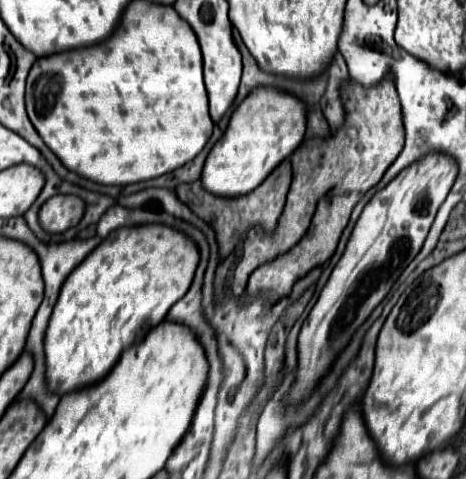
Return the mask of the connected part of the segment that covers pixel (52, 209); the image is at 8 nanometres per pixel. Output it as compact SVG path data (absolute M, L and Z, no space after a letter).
M55 194L49 198L39 212L39 222L47 232L65 232L81 222L85 202L73 194Z

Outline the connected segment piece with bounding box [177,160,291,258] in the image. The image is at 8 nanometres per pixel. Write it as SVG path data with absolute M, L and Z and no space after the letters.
M285 160L281 162L281 166L273 170L273 174L269 174L269 178L265 178L265 182L261 182L261 186L257 186L257 190L251 190L241 198L221 198L215 194L207 194L207 190L201 188L201 180L195 180L191 184L179 184L177 196L183 204L189 204L195 210L195 214L199 214L203 220L207 220L215 228L219 252L221 252L221 258L225 258L235 250L235 246L243 240L247 230L253 228L255 224L261 224L265 230L275 228L277 218L281 216L285 206L289 184L291 184L291 162Z

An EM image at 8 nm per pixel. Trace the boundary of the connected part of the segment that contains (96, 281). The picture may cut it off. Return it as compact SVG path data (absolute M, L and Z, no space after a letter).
M165 224L113 230L69 274L61 288L45 334L47 388L65 394L105 378L121 352L143 336L143 324L159 324L169 308L185 296L197 262L197 244Z

